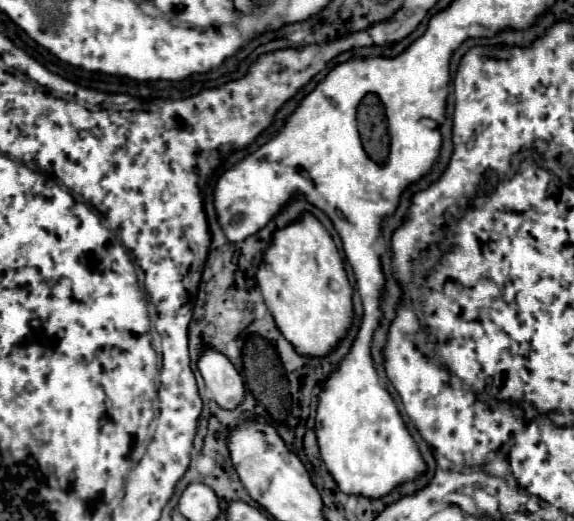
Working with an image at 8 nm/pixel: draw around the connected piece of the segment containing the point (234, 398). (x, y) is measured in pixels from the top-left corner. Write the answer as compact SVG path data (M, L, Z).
M203 343L201 355L197 359L197 369L205 379L205 387L211 397L223 409L235 409L243 401L243 379L233 363L211 345Z

